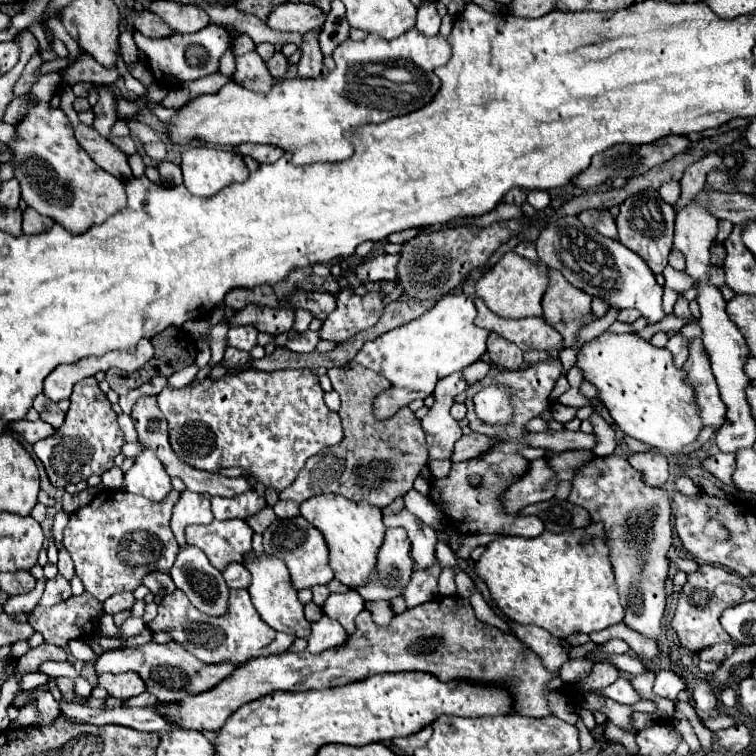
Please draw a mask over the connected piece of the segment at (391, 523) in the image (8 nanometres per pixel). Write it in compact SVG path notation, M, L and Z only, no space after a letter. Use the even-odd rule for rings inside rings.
M406 507L398 513L390 513L384 515L384 525L388 527L402 527L408 533L410 539L410 553L412 559L416 561L418 567L432 567L432 563L436 561L434 549L436 549L436 531L430 525L420 523L420 519L416 515L412 515L410 511L406 511Z

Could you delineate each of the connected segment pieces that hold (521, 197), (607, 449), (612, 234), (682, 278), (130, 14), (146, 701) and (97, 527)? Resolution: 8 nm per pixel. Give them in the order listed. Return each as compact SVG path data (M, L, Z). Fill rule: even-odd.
M510 189L508 191L508 195L504 195L502 197L502 201L504 203L512 203L512 205L522 205L524 201L526 201L526 191L522 191L522 189Z
M592 413L590 419L588 419L594 427L594 437L596 437L596 445L592 447L592 453L598 455L598 457L604 457L604 455L610 455L614 453L616 449L616 431L598 415L598 413Z
M586 209L578 217L586 227L596 229L598 233L602 233L602 235L606 235L610 239L616 239L616 235L618 235L616 221L614 221L614 217L610 215L608 209Z
M670 265L664 269L664 287L670 287L670 289L674 289L676 293L684 293L684 291L688 291L690 287L696 287L698 283L696 283L696 279L692 279L690 275L686 275L684 271L680 273L680 271L676 271L676 269L672 269Z
M126 11L124 13L124 19L128 23L132 23L132 27L140 33L144 33L146 37L150 39L164 39L168 35L174 35L174 31L158 17L158 15L152 15L150 11L142 11L142 13L136 13L136 11Z
M144 691L142 695L136 695L136 697L132 697L132 699L128 699L128 701L124 701L122 705L128 705L128 707L146 707L146 705L156 705L158 701L156 701L156 697L154 695L150 695L148 691Z
M104 489L92 503L70 513L62 543L74 561L76 575L92 597L106 601L114 593L134 591L142 585L144 575L152 571L170 573L180 549L170 531L170 515L176 497L180 497L180 493L170 491L166 501L152 503L124 489Z

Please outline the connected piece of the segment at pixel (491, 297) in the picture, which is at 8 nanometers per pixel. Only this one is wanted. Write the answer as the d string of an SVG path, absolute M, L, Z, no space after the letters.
M510 251L496 263L492 269L488 269L478 281L476 281L476 297L484 299L488 309L504 319L520 319L520 317L542 317L542 295L546 287L546 271L548 267L542 263L530 263L528 259L516 255Z

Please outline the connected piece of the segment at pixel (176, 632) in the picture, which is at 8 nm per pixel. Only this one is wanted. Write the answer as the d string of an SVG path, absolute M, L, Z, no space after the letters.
M176 589L174 593L162 597L162 603L158 605L158 615L148 623L148 629L154 633L158 631L170 633L174 643L182 645L186 651L196 655L196 659L200 659L202 663L228 661L228 663L240 665L260 655L280 655L288 651L288 647L294 641L292 635L272 631L272 627L268 627L260 619L258 611L250 601L248 589L230 591L230 609L228 609L228 615L222 615L222 617L210 617L196 611L188 603L188 597L180 589Z

